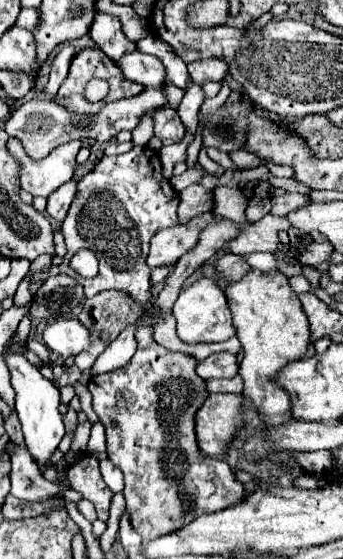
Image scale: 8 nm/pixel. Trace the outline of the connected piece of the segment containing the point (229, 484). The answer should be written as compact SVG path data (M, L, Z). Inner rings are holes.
M149 327L137 331L137 353L131 357L123 369L111 373L95 375L89 381L89 391L93 395L93 411L99 415L99 421L105 425L107 433L107 455L115 467L125 475L125 501L131 527L143 539L163 537L175 533L191 519L221 511L243 499L243 485L233 477L231 467L225 461L207 457L199 453L197 435L195 435L195 413L201 409L203 401L209 397L205 379L197 375L197 359L183 353L173 353L159 345L151 337Z

